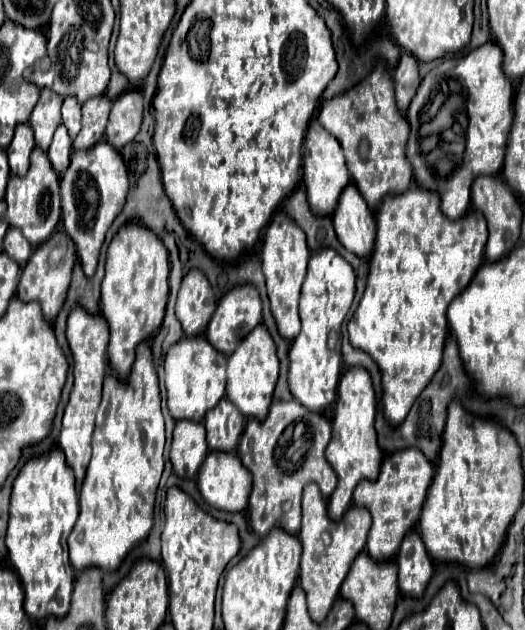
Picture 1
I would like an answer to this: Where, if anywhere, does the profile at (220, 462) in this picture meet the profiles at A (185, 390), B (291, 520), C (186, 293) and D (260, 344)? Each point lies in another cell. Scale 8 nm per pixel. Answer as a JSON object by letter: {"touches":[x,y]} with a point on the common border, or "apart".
{"A":"apart","B":{"touches":[251,479]},"C":"apart","D":"apart"}

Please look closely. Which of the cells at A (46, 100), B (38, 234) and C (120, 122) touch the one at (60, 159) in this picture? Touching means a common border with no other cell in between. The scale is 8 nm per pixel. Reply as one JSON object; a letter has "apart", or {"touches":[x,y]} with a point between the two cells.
{"A":{"touches":[52,138]},"B":{"touches":[51,165]},"C":"apart"}

